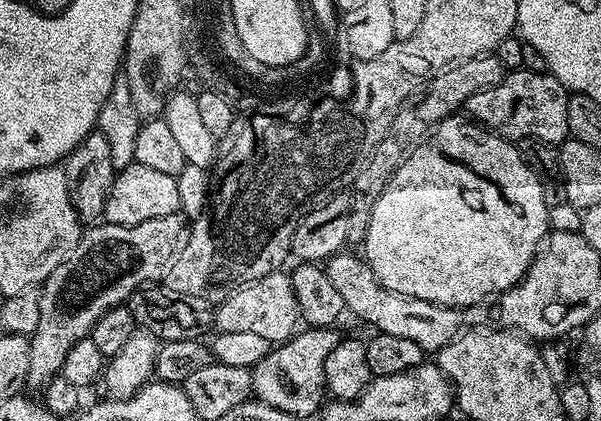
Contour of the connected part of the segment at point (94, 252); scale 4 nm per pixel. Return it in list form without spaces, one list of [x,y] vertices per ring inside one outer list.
[[[172,212],[163,218],[139,222],[139,226],[101,222],[90,228],[93,228],[90,232],[82,231],[75,250],[40,285],[39,326],[35,326],[29,337],[31,364],[27,384],[30,389],[40,389],[60,373],[71,346],[86,339],[107,310],[122,307],[132,292],[139,292],[164,277],[182,243],[187,220],[181,212]]]

